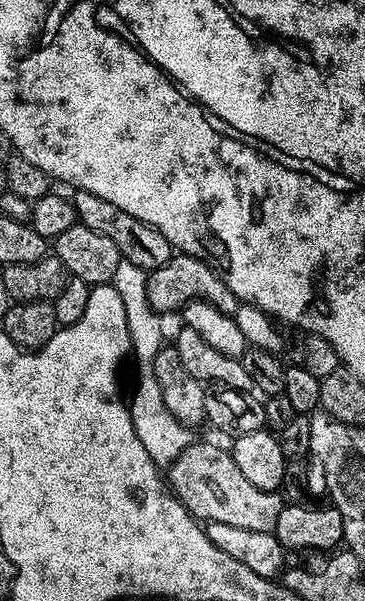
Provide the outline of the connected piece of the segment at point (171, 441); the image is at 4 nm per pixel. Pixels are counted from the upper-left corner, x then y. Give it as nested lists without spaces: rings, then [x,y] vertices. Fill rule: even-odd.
[[[122,260],[119,262],[119,270],[115,270],[112,278],[115,290],[119,290],[119,298],[123,298],[123,307],[127,310],[127,330],[131,334],[132,359],[137,359],[137,364],[141,367],[141,377],[137,380],[137,389],[133,392],[133,401],[128,401],[127,407],[135,434],[139,434],[139,442],[143,442],[143,450],[151,454],[151,458],[159,466],[173,464],[183,450],[187,450],[189,445],[194,443],[195,436],[192,436],[190,429],[186,425],[179,423],[175,414],[163,406],[163,394],[159,390],[159,382],[155,382],[153,373],[153,359],[155,354],[163,347],[161,340],[161,320],[162,317],[153,308],[147,294],[149,277],[146,269],[135,266],[131,262]]]

